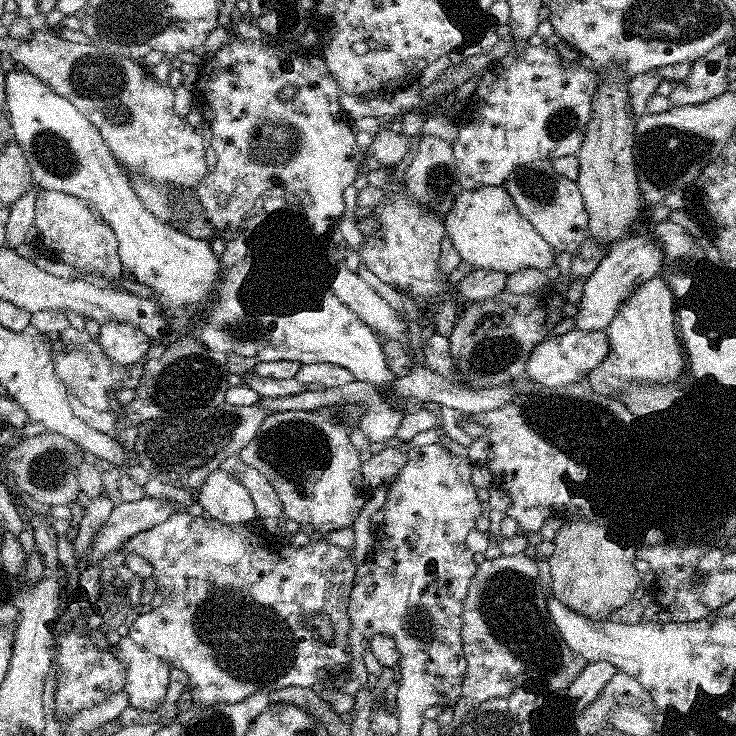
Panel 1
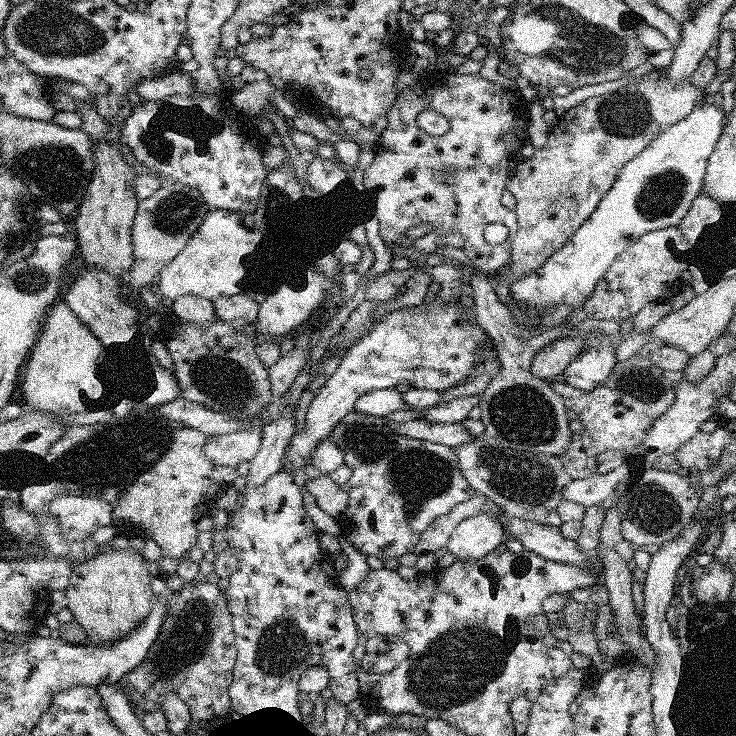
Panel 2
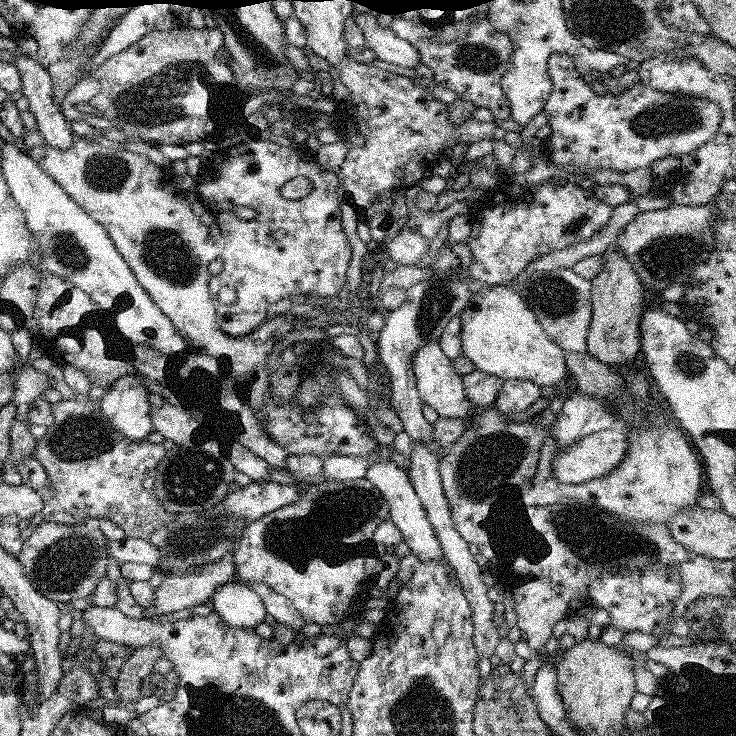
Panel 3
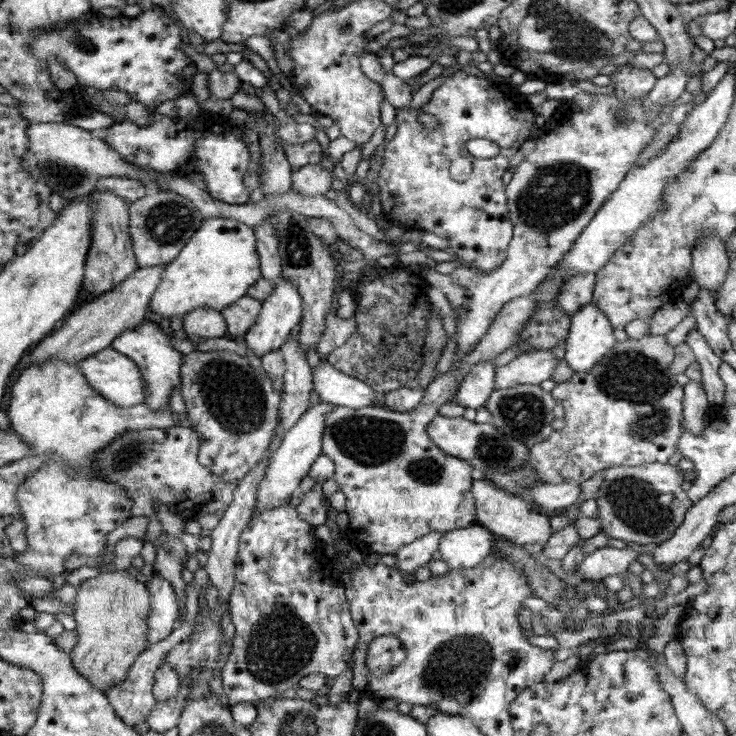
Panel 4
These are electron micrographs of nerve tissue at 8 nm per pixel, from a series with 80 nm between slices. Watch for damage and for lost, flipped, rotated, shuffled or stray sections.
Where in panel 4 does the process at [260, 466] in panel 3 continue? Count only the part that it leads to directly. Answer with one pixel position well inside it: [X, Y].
[476, 388]

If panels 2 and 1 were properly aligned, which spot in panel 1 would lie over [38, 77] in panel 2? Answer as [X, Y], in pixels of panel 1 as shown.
[685, 62]

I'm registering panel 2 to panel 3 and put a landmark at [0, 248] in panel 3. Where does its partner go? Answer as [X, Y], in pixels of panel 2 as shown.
[726, 195]

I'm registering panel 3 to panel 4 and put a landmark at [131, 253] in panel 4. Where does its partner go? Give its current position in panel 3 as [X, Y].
[591, 333]

